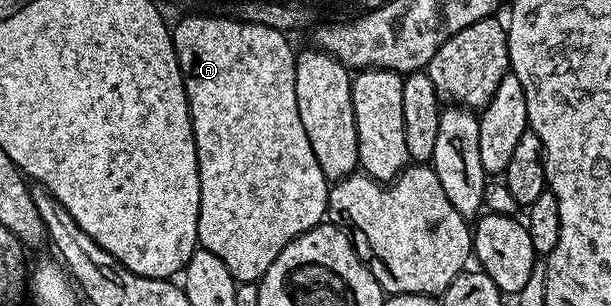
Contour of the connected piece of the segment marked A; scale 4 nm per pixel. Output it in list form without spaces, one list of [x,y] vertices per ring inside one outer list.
[[[186,17],[172,29],[174,50],[178,66],[182,72],[182,82],[186,88],[186,101],[190,105],[190,122],[196,143],[198,156],[198,174],[200,175],[200,215],[198,216],[198,243],[201,248],[212,251],[216,259],[224,262],[224,267],[233,275],[235,282],[261,281],[272,267],[276,255],[284,251],[288,243],[292,243],[299,235],[323,224],[327,216],[326,204],[330,201],[331,186],[326,180],[324,171],[320,171],[320,163],[316,163],[316,155],[312,151],[312,143],[308,143],[308,135],[304,131],[304,123],[300,123],[300,111],[296,103],[296,49],[290,46],[290,37],[278,29],[264,27],[260,23],[248,23],[234,17]]]

